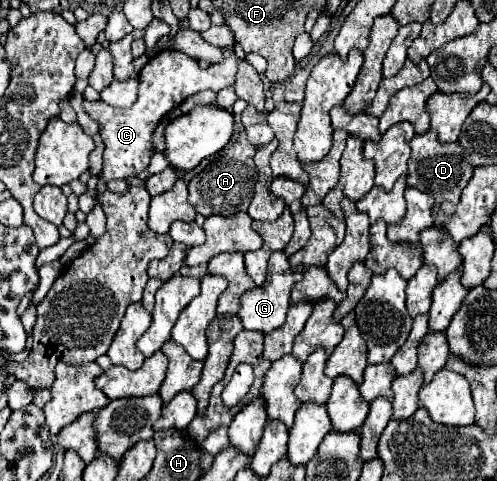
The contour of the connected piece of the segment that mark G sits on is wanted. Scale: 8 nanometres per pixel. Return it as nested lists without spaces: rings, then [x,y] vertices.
[[[275,252],[269,258],[269,270],[267,270],[267,280],[263,282],[263,286],[253,288],[251,292],[245,292],[241,296],[241,310],[239,310],[239,318],[243,320],[245,330],[259,330],[263,334],[273,332],[275,328],[283,326],[287,310],[289,310],[289,296],[291,296],[291,288],[297,282],[295,272],[289,266],[289,258],[285,252]]]

